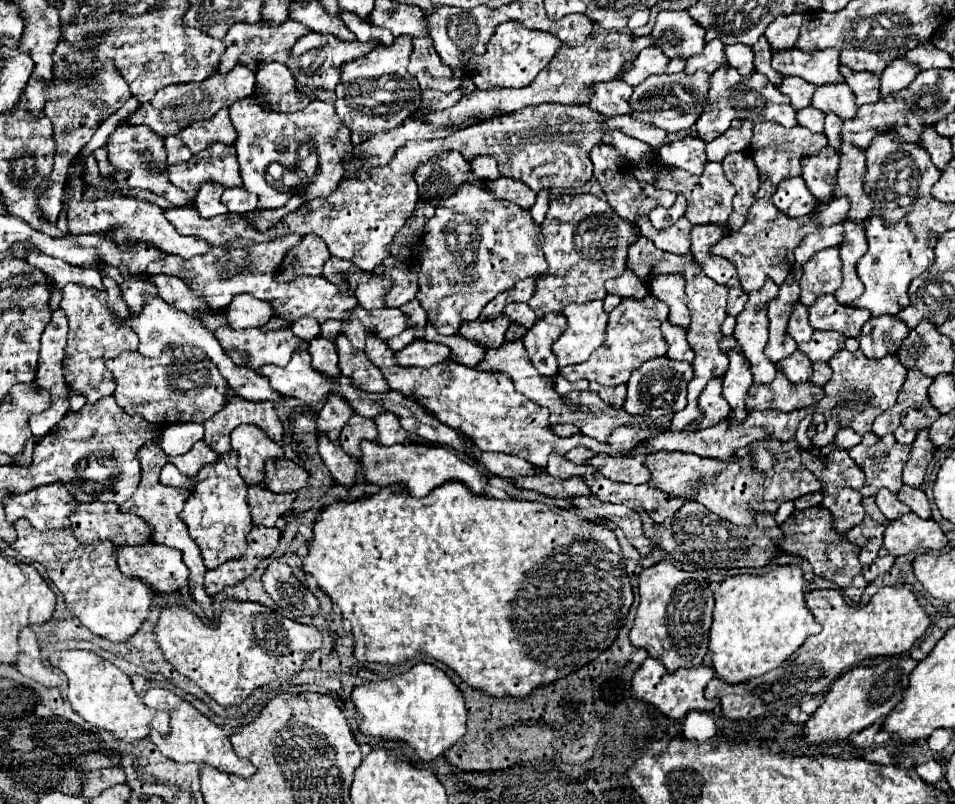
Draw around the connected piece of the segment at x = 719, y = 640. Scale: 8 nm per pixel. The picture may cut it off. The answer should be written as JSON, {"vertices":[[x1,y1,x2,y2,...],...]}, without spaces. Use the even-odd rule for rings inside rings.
{"vertices":[[781,565,763,575,735,575,725,579,715,591,713,625,709,633,709,655,715,675,725,683,737,685,753,677,765,675,787,661,809,635,817,635,821,625,815,623,805,605,805,581,799,565]]}

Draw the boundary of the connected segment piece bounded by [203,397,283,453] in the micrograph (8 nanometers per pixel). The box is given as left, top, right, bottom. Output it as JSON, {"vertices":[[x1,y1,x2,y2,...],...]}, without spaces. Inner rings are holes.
{"vertices":[[233,397,225,409,215,413,209,421,205,421,205,443,217,451,217,453,227,453,231,451,229,447,229,435,235,427,241,423,251,423,257,425,259,429,265,429,273,441,277,441,283,447,283,425,281,419,275,413,275,405,271,401,247,401,243,397]]}

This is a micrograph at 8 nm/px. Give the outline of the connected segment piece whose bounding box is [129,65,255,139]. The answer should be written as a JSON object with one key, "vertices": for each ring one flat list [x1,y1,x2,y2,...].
{"vertices":[[235,65,235,69,227,75,215,73,201,83,185,83,185,85,169,85,159,89,155,97,147,103,141,103,139,109,129,117,129,125,149,125,153,133,159,137,177,135,181,129,213,117,217,111,231,107,235,101,241,101,251,95,251,87,255,85,255,73,249,71,245,65]]}

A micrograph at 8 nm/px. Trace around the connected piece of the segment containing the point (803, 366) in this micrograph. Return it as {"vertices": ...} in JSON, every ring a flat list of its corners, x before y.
{"vertices":[[799,349,785,357,785,361,779,361,777,365,777,371,785,373,785,377,791,381,791,383,801,383,801,381,809,381,813,369,811,369,811,361,809,357,805,357,805,353,801,353]]}

